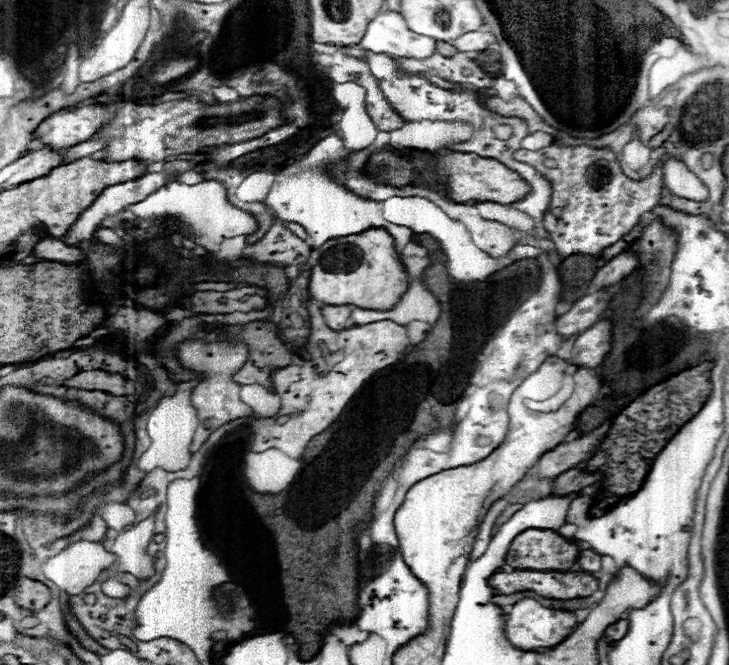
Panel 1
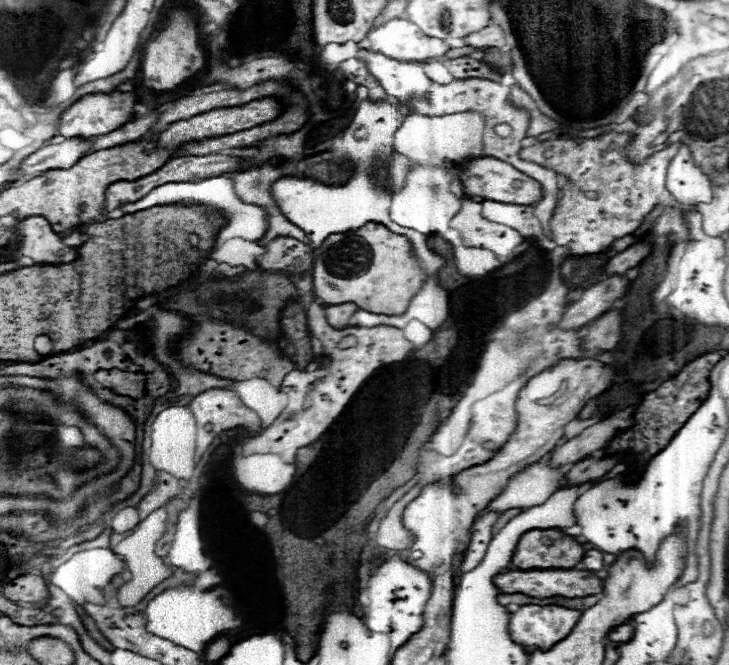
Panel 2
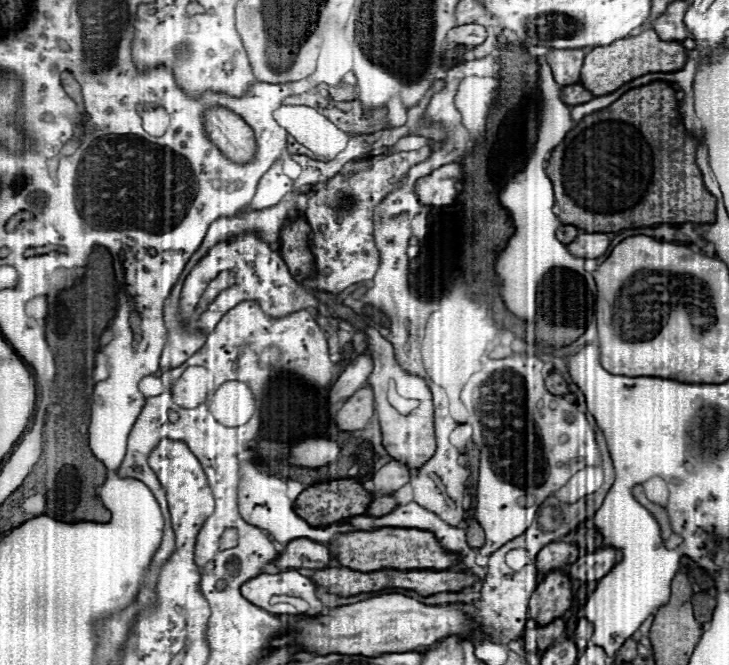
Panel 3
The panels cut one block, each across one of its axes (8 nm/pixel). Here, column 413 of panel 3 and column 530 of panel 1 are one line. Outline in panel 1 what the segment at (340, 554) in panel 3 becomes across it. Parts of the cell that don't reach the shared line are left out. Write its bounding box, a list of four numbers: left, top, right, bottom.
[506,528,578,570]

